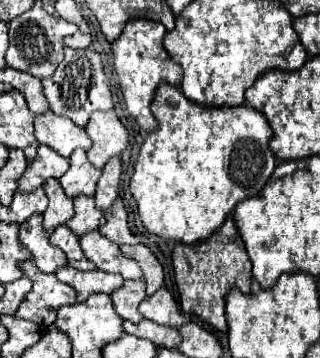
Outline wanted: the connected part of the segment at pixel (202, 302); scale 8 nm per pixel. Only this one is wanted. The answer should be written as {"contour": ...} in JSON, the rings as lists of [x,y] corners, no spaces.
{"contour":[[[229,215],[225,223],[205,241],[187,245],[175,243],[173,249],[173,273],[181,299],[181,309],[189,315],[201,317],[217,331],[227,331],[225,323],[225,295],[231,287],[239,287],[243,293],[251,291],[251,261],[247,257],[241,235]]]}

